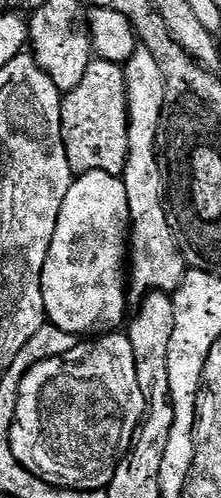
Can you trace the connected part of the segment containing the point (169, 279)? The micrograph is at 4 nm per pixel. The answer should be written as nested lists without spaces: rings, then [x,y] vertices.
[[[143,46],[123,65],[128,91],[128,157],[122,173],[126,186],[126,198],[130,202],[130,292],[143,298],[150,292],[172,294],[184,281],[186,265],[180,245],[168,221],[168,209],[164,194],[164,179],[160,162],[156,158],[156,139],[162,118],[162,106],[166,98],[166,78],[154,62],[154,54]]]

